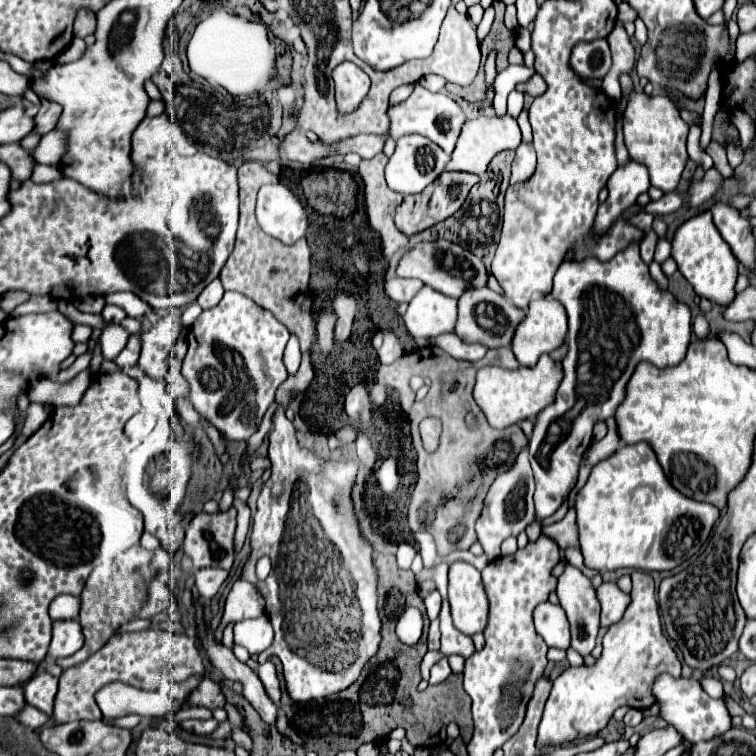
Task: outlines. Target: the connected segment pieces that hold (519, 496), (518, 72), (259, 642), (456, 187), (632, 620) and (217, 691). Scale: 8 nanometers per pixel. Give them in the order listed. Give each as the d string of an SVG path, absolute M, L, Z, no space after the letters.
M525 446L521 450L521 454L517 454L513 466L505 472L501 472L495 482L491 484L487 496L485 496L485 506L481 510L481 516L475 524L475 532L477 538L487 554L489 560L495 560L501 556L499 546L505 538L509 536L517 536L519 532L523 532L531 522L535 522L535 512L533 512L533 472L529 466L529 448Z
M509 64L505 70L501 70L497 74L497 78L495 78L495 100L493 100L493 108L495 108L497 116L507 114L507 94L517 84L527 82L533 74L535 74L535 68L515 66L515 64Z
M259 616L255 620L241 620L235 624L235 642L245 646L247 652L261 654L273 642L273 628L267 616Z
M443 172L435 182L431 182L431 186L427 186L423 192L419 194L409 194L403 198L403 202L399 204L397 212L395 212L395 224L397 228L411 236L415 232L421 232L445 218L449 218L453 212L457 212L461 208L461 204L465 202L469 190L473 184L477 184L479 176L475 174L467 174L467 172Z
M633 570L631 578L631 604L627 606L623 618L603 636L603 652L593 666L585 668L585 678L579 678L577 666L567 668L557 680L553 680L553 688L539 724L537 748L595 736L607 726L619 706L631 706L639 710L649 708L653 704L651 684L661 672L669 672L673 676L681 674L681 662L661 628L653 578L639 570Z
M203 678L201 684L191 692L189 696L191 706L205 706L209 710L221 708L225 704L225 694L221 690L221 684L213 678Z

